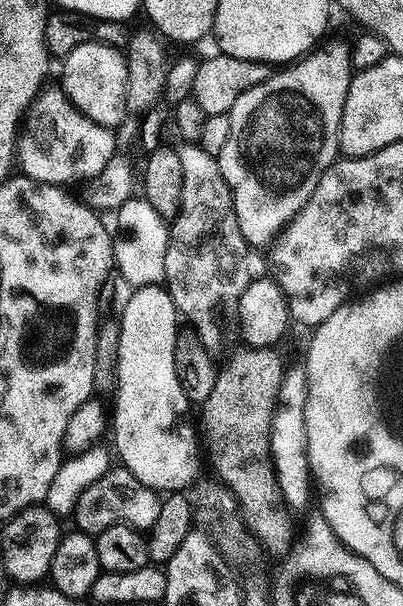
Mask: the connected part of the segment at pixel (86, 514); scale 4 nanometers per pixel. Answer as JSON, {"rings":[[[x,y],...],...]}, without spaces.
{"rings":[[[112,467],[105,475],[101,475],[101,479],[97,479],[97,483],[81,491],[73,514],[74,528],[80,533],[92,535],[114,525],[128,525],[146,531],[151,529],[157,519],[160,500],[160,494],[156,490],[145,487],[145,483],[138,481],[128,469]]]}

